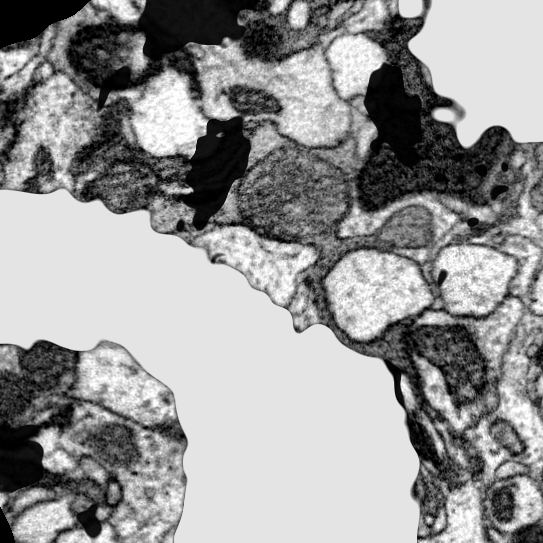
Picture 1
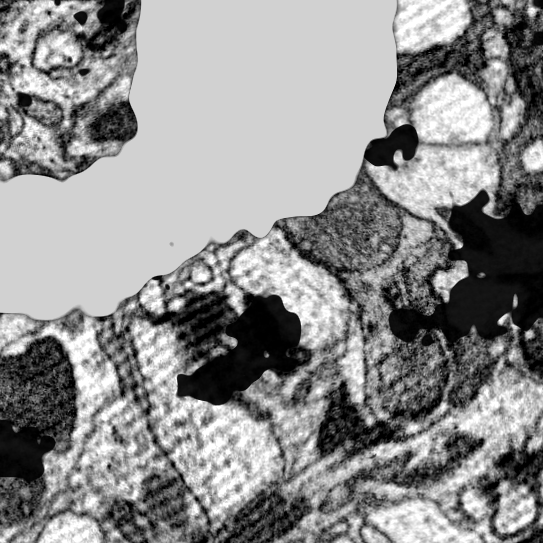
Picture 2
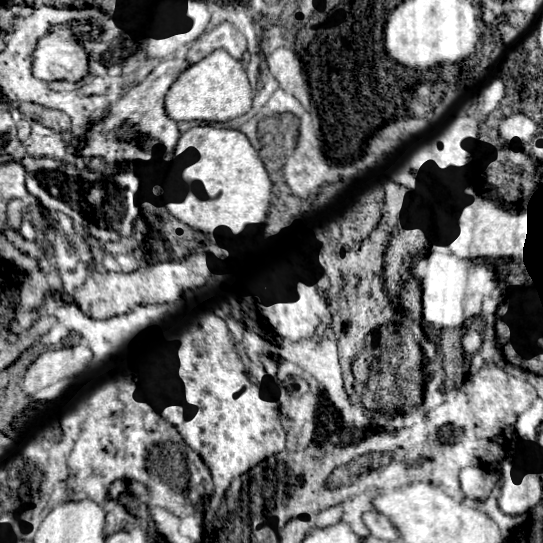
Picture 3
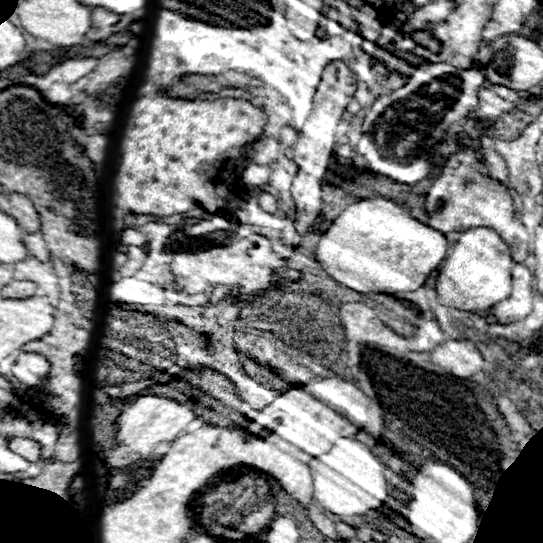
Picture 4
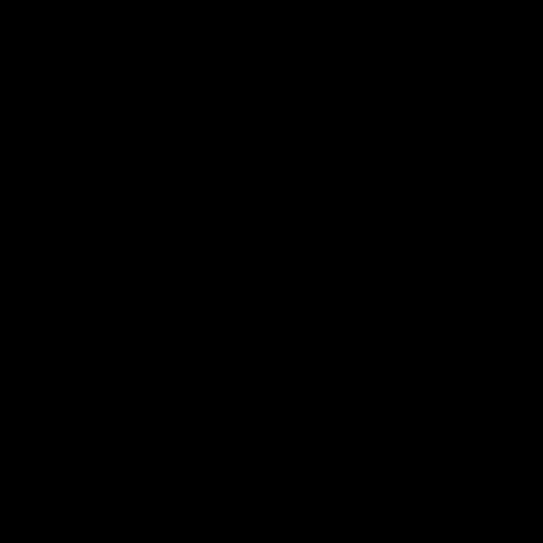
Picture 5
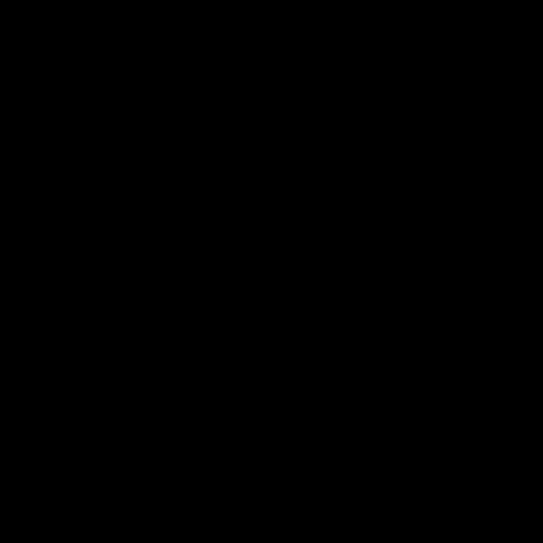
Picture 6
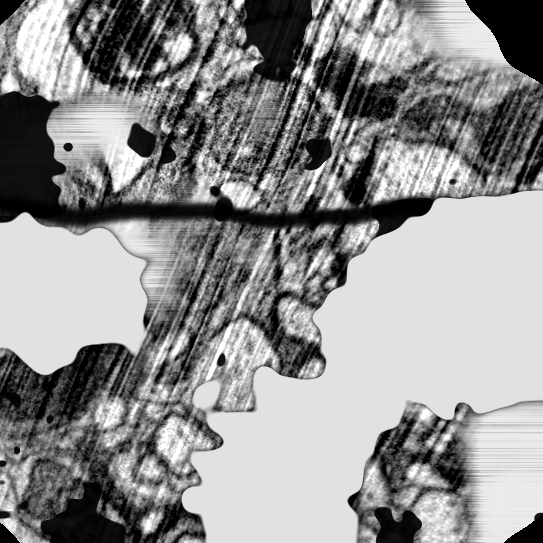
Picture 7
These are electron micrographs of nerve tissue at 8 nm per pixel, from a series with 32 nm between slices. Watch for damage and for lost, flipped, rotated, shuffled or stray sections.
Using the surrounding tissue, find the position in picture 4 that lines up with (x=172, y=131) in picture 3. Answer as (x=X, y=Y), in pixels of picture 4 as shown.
(x=449, y=227)

